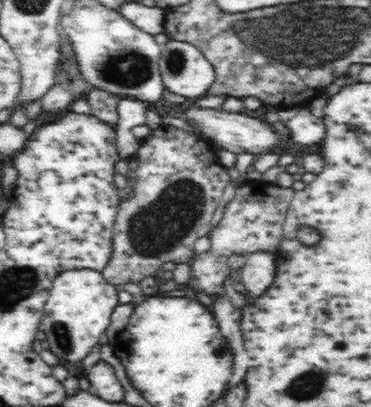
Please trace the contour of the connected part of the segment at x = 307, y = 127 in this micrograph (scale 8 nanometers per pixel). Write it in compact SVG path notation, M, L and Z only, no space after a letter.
M294 107L293 109L279 110L279 120L290 131L295 144L303 146L313 146L325 140L327 130L323 119L315 118L309 110L303 107Z

